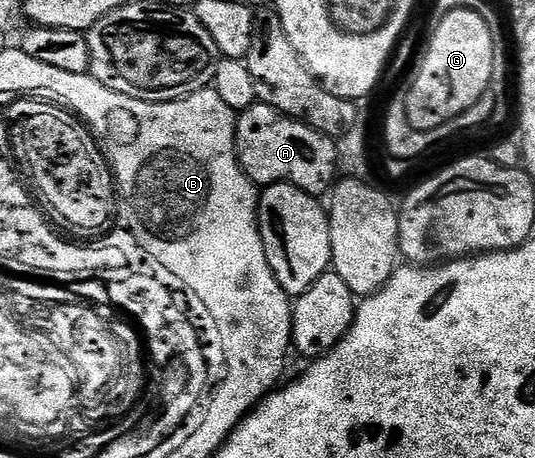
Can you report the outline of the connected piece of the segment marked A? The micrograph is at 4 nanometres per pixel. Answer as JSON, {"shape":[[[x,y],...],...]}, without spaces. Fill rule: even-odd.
{"shape":[[[259,101],[237,114],[237,159],[245,175],[258,188],[290,182],[308,194],[328,195],[339,174],[334,139]]]}

